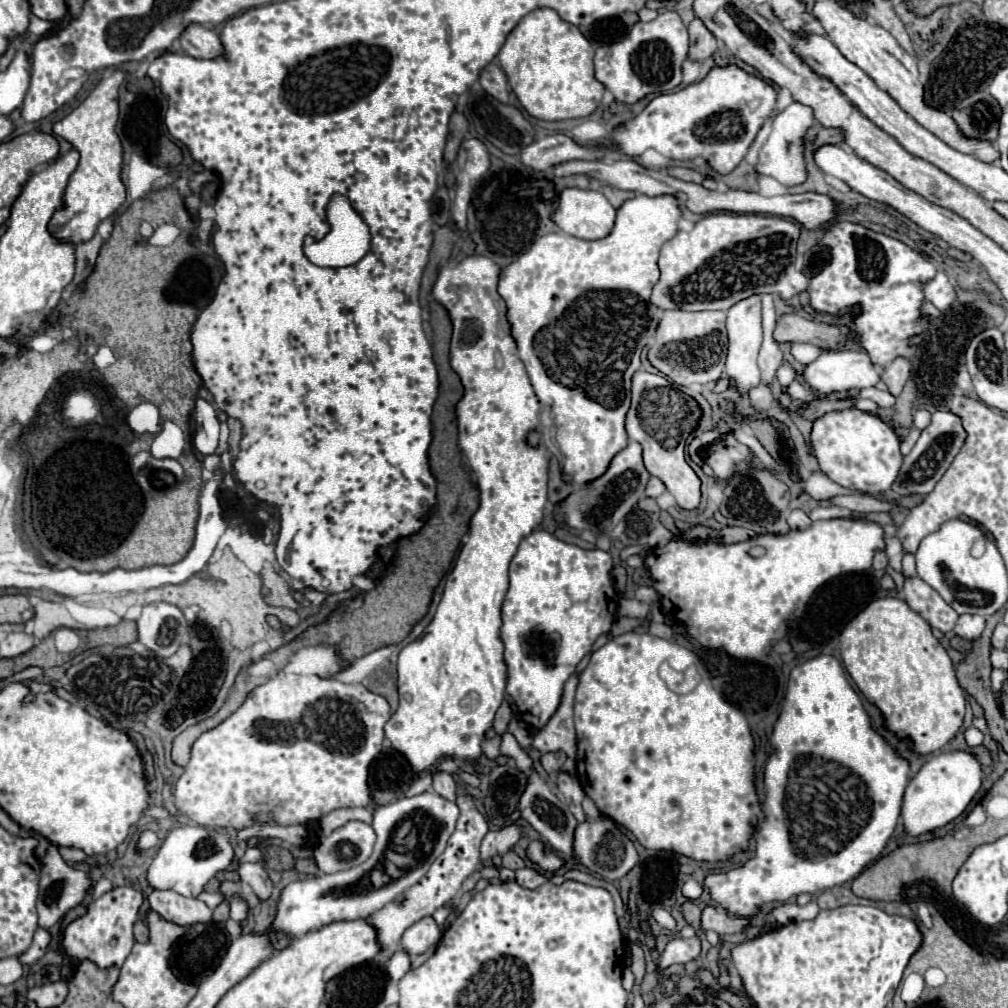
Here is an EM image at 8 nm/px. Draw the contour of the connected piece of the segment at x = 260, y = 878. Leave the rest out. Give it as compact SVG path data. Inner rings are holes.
M243 862L243 864L237 866L237 872L239 872L241 880L247 882L261 900L265 900L265 898L271 896L273 884L269 882L269 876L267 876L267 870L265 870L263 864L259 864L259 862L257 864Z

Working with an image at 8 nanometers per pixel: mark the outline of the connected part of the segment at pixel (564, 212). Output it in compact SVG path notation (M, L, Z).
M565 188L557 210L553 212L553 222L571 236L583 240L605 238L615 224L615 208L597 190Z

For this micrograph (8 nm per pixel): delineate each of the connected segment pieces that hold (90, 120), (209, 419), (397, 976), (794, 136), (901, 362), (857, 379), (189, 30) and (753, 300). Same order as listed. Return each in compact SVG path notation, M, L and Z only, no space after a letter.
M113 70L69 116L53 126L53 132L79 152L79 164L71 174L63 194L63 208L55 210L53 218L49 220L49 234L53 234L53 238L59 242L77 246L79 242L91 240L95 234L95 224L111 216L125 202L125 186L121 182L123 148L115 134L119 116L117 90L123 78L125 74L121 70Z
M197 398L195 402L193 444L201 454L213 454L219 446L219 420L215 416L215 408L203 398Z
M397 950L393 954L393 958L389 960L389 964L387 964L387 974L393 982L399 982L409 972L409 966L411 966L409 956L403 950Z
M791 102L785 110L777 112L773 118L771 134L763 142L759 150L759 162L755 164L755 170L759 176L773 176L777 182L783 186L791 188L807 180L807 170L805 170L805 160L803 160L803 150L805 150L805 136L811 126L815 126L817 120L813 116L813 108L801 104L801 102Z
M897 358L893 364L889 364L885 370L881 370L881 380L887 384L889 394L893 394L895 398L901 394L905 382L907 382L909 370L911 370L911 364L905 358Z
M843 350L821 354L803 368L801 376L811 390L821 394L851 392L875 386L879 382L879 368L863 352Z
M189 24L183 30L179 44L183 52L193 58L217 58L223 54L223 44L219 36L201 24Z
M753 294L743 298L741 302L733 304L727 310L727 334L729 334L729 356L725 370L739 392L749 392L753 386L761 382L761 370L757 366L757 352L763 342L763 328L761 328L761 296Z

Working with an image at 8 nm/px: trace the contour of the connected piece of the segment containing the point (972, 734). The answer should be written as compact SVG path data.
M975 726L967 728L967 730L963 732L963 736L965 736L965 742L967 742L967 746L971 746L971 748L975 748L975 746L983 744L983 732L981 732L981 730L977 730Z

